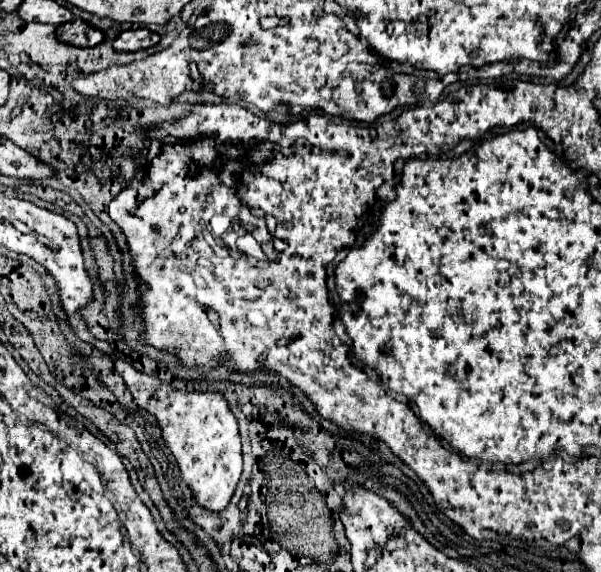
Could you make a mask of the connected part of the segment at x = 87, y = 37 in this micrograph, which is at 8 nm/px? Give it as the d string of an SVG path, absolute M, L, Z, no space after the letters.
M74 20L74 22L66 22L60 24L56 28L56 38L64 44L72 44L78 48L90 48L96 46L104 40L104 34L100 30L96 30L94 26L86 24L84 20Z

